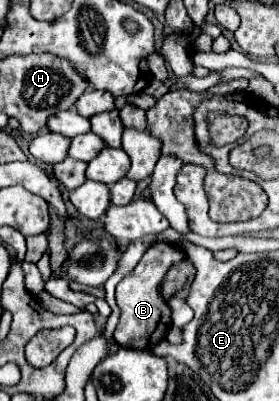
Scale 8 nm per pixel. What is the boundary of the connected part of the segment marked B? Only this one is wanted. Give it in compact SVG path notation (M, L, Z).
M168 243L154 245L152 249L146 251L146 255L140 259L140 263L134 267L134 271L116 285L116 303L122 311L118 327L114 331L114 341L118 345L134 347L134 349L152 349L156 343L160 343L168 335L168 329L172 327L170 309L168 309L166 301L162 299L158 285L164 279L168 267L182 259L184 259L182 251L174 249L172 245L168 245Z

